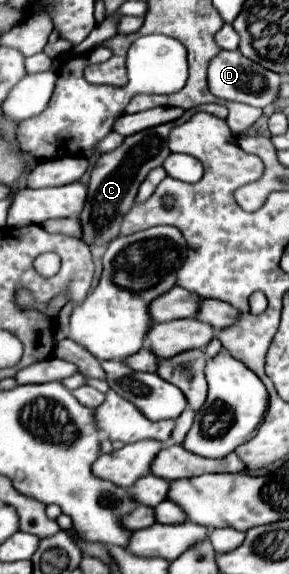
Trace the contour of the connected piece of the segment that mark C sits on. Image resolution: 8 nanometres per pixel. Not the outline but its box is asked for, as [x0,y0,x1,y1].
[79,120,181,246]

